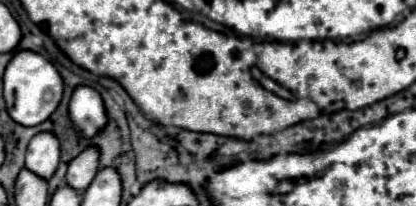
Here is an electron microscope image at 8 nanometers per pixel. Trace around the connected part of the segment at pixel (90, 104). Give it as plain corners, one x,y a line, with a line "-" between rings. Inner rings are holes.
85,85
75,87
71,95
71,103
69,103
69,115
75,129
89,139
95,137
97,131
103,129
107,123
101,95
95,89

